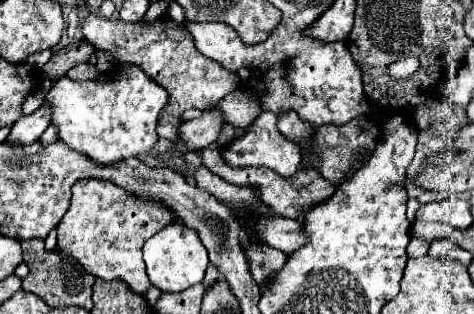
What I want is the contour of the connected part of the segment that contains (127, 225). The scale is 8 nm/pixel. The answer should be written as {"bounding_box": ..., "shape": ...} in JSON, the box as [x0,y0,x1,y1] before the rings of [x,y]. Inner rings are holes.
{"bounding_box":[57,179,175,293],"shape":[[[81,179],[73,185],[73,197],[67,213],[57,225],[57,247],[63,257],[77,261],[87,273],[111,281],[127,281],[135,293],[149,289],[145,263],[141,261],[143,243],[159,229],[175,221],[175,215],[159,201],[143,199],[111,181]]]}

